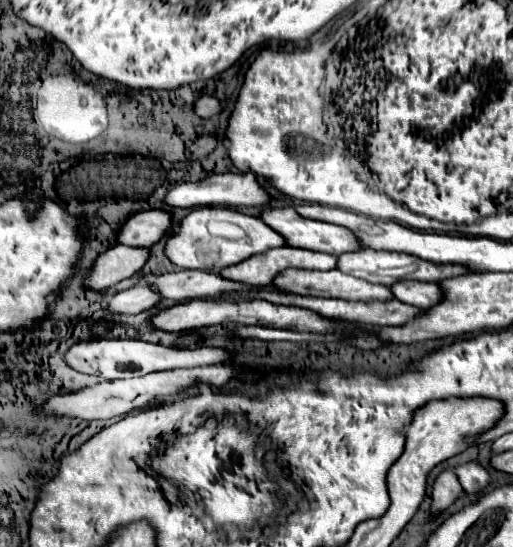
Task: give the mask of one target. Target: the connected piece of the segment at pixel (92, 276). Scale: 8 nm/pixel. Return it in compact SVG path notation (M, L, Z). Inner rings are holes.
M112 246L102 252L92 264L92 272L84 278L82 286L92 292L100 292L108 286L118 284L124 278L132 278L142 270L148 260L146 248L128 248L128 246Z

